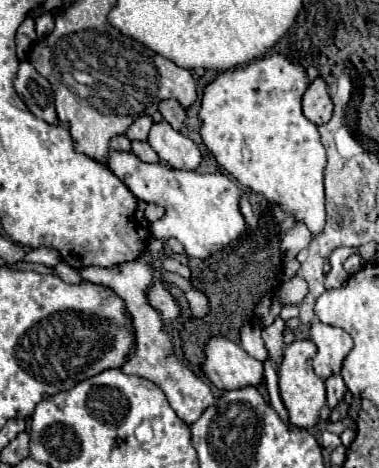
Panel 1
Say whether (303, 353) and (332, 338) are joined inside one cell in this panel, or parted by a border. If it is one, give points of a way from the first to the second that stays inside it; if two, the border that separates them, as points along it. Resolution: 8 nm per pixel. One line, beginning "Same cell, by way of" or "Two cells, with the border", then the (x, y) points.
Two cells, with the border (309, 337), (317, 346), (317, 354), (312, 360), (314, 372), (318, 375), (318, 378), (324, 380)

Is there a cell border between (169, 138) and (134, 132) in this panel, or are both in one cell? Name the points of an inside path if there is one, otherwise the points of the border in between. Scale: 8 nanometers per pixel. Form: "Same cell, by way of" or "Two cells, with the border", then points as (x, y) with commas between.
Two cells, with the border (147, 140), (150, 128), (153, 126), (154, 123)

